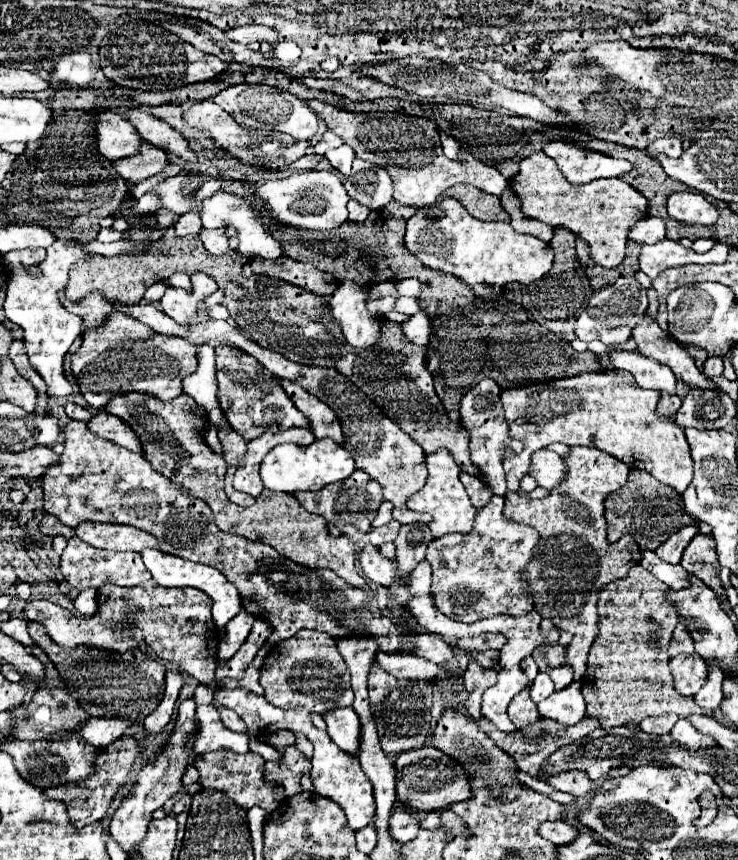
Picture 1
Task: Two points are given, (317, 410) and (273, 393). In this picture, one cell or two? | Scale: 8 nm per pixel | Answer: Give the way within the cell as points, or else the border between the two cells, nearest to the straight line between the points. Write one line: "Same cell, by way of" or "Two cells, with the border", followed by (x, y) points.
Two cells, with the border (281, 380), (285, 393), (291, 398), (295, 407), (307, 417), (308, 428)

